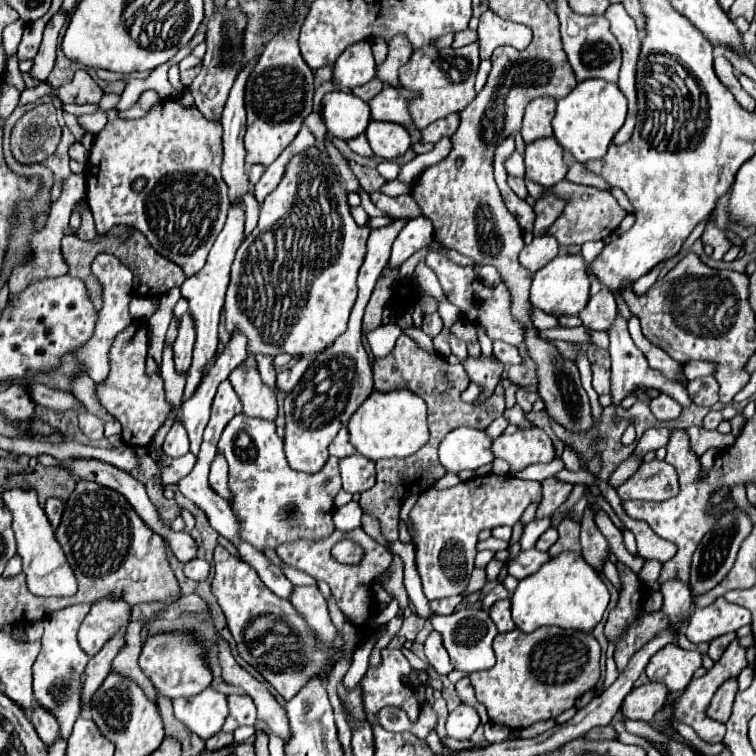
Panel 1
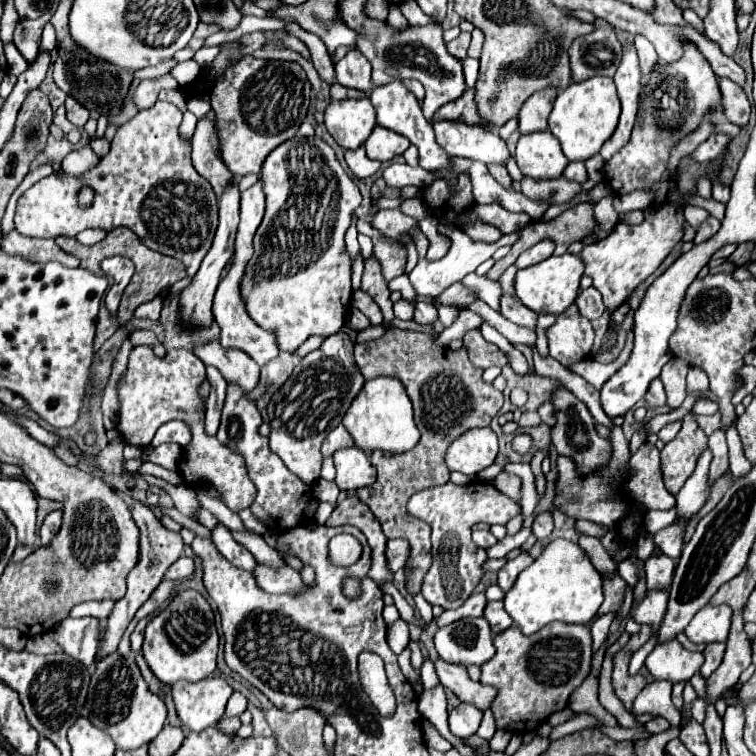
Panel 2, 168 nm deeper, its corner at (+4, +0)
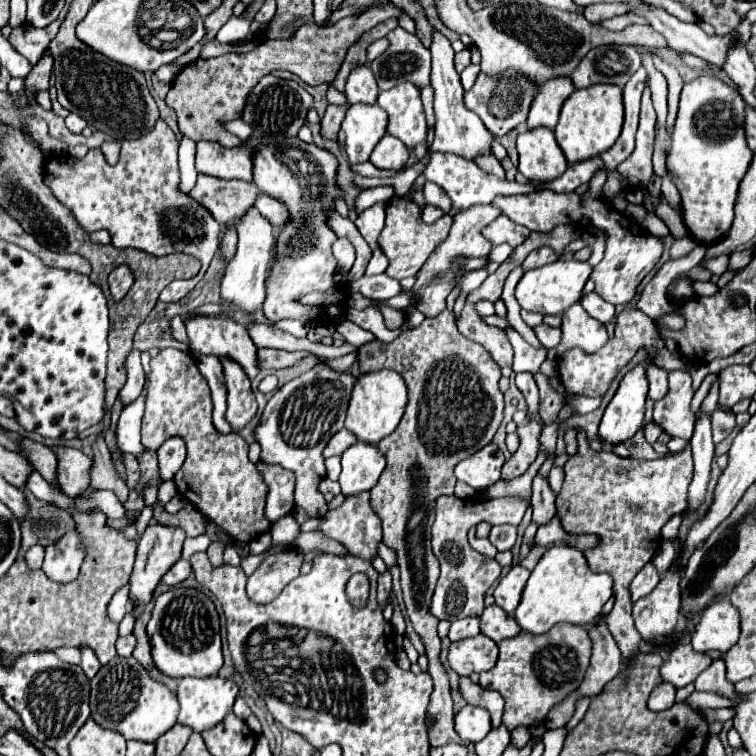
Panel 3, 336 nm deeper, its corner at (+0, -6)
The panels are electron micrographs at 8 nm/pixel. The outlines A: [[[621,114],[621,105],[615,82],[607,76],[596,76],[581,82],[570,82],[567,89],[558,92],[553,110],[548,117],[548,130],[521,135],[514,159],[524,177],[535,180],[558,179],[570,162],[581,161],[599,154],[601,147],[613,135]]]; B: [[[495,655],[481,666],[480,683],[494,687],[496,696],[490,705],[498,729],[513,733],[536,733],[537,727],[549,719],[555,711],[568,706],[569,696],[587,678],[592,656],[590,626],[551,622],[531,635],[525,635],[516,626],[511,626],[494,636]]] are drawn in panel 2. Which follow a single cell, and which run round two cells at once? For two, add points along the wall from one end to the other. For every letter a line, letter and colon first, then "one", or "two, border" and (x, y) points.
A: two, border (547, 130), (557, 139), (564, 156), (569, 162)
B: one

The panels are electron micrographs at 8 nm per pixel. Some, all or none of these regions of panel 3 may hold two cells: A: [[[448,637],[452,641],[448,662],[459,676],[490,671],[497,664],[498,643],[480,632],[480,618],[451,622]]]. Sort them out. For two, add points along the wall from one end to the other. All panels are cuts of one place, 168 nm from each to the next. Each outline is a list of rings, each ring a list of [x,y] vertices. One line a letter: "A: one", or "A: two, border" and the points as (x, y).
A: two, border (479, 633), (465, 638), (452, 642)

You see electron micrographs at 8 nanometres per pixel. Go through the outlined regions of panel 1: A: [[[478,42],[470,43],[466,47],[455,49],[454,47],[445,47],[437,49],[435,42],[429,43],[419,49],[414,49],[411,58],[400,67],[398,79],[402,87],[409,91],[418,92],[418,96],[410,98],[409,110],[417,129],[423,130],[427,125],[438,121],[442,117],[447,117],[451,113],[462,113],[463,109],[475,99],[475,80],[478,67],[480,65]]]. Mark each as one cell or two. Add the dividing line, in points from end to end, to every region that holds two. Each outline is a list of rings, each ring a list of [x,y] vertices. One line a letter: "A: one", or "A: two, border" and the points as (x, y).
A: one

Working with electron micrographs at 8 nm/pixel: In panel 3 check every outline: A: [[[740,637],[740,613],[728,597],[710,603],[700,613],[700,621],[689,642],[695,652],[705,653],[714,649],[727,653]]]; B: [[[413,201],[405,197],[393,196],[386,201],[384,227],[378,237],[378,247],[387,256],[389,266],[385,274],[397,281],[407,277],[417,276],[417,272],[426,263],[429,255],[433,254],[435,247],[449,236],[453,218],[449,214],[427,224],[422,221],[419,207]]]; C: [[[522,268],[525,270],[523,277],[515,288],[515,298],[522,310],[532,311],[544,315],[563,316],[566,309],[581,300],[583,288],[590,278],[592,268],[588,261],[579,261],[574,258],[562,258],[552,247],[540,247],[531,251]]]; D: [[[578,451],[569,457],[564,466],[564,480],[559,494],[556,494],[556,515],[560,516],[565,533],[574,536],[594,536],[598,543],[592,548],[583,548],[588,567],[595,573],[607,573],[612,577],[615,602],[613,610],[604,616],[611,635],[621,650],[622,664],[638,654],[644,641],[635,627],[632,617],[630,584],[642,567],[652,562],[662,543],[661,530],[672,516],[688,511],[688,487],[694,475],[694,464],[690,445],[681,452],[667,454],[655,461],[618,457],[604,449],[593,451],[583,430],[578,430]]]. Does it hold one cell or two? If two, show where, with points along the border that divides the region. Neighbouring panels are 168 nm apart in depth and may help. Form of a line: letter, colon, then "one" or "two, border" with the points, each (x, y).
A: one
B: one
C: two, border (560, 257), (552, 262), (525, 271)
D: one

